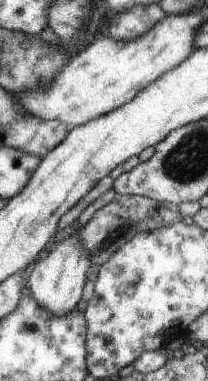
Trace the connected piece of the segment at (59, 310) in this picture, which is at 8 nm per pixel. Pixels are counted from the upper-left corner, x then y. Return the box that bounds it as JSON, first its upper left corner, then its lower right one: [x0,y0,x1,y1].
[26,229,91,317]

